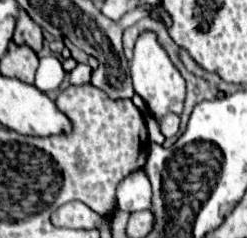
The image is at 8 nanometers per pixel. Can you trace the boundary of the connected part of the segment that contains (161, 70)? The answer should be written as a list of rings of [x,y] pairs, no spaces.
[[[151,31],[141,33],[135,43],[135,55],[131,61],[131,79],[133,79],[135,93],[145,101],[145,105],[151,111],[151,115],[155,117],[155,121],[161,121],[167,113],[181,115],[183,99],[185,99],[185,79],[173,67],[165,49],[157,43],[155,33],[151,33]]]

